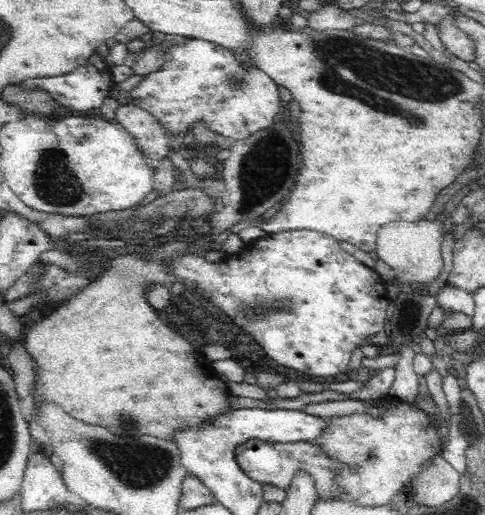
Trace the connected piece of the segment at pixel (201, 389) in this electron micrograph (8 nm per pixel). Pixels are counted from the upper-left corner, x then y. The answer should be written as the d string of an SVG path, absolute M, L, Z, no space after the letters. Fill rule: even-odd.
M131 255L118 256L109 261L110 267L104 273L98 276L89 285L85 286L81 291L73 294L68 298L65 305L58 307L52 315L29 325L25 332L25 342L27 342L27 350L31 356L35 356L35 360L39 362L39 370L41 370L41 379L37 385L37 394L39 396L47 396L65 406L65 410L75 418L79 418L86 422L95 422L99 425L107 426L117 434L127 434L127 436L136 436L137 434L149 434L160 438L170 438L171 430L175 426L181 424L198 424L201 420L217 415L223 410L229 410L228 389L223 381L213 372L212 365L204 359L204 357L193 348L182 337L179 337L169 326L163 321L162 316L144 300L142 296L142 287L147 282L159 281L170 286L170 281L160 273L158 265L146 265L136 261Z

